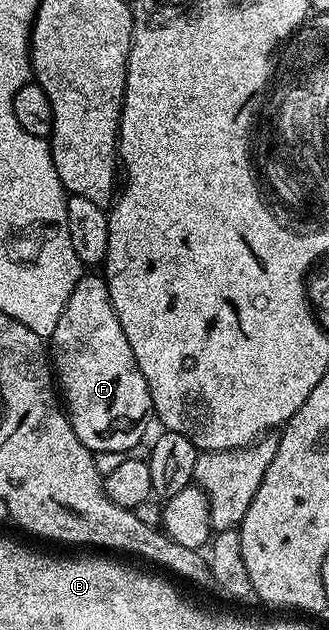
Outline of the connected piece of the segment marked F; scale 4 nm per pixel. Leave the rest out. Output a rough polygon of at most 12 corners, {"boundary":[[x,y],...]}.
{"boundary":[[83,273],[52,369],[76,436],[126,454],[152,410],[108,284]]}

